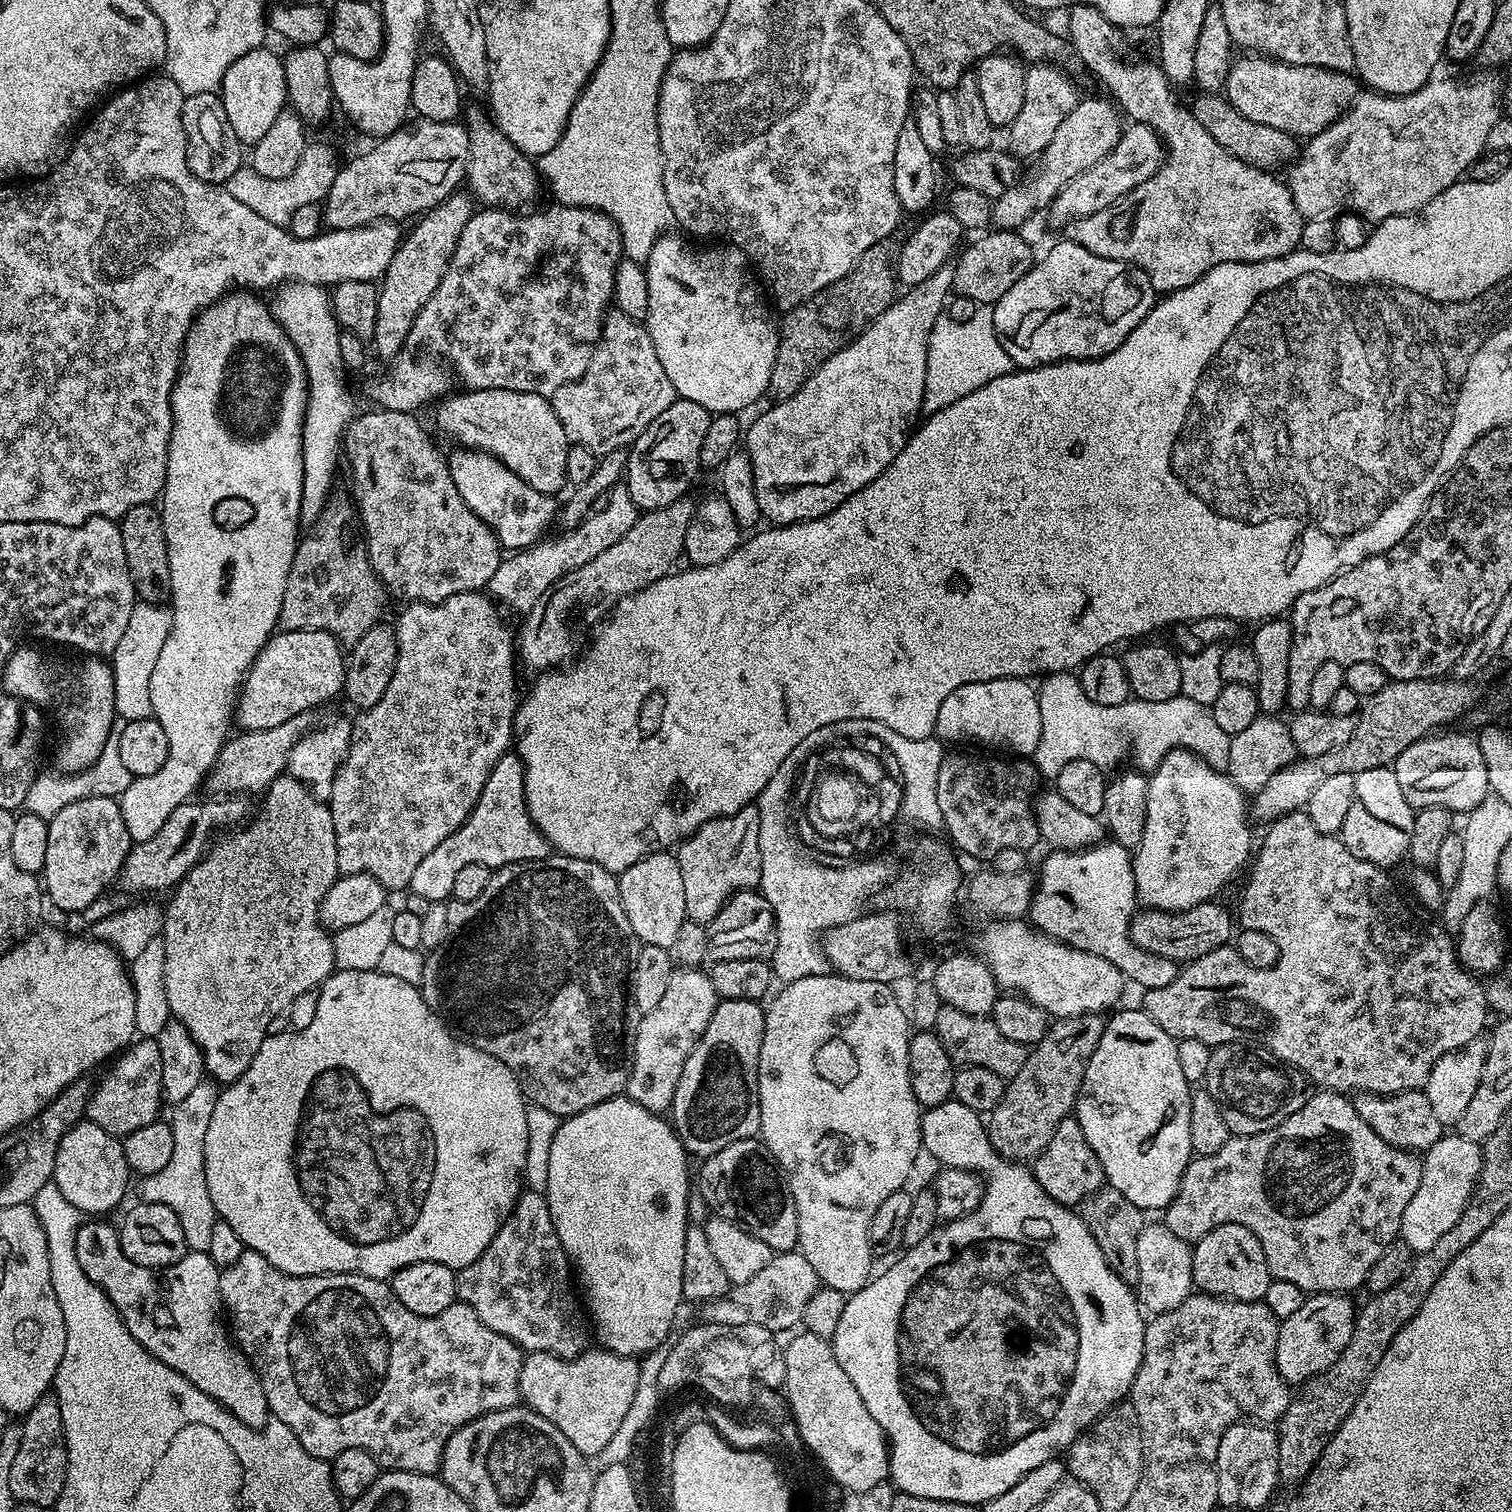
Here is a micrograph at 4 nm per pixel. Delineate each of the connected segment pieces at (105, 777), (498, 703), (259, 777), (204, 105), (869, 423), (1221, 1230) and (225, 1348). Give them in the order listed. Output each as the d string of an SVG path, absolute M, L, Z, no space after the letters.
M113 730L102 754L98 754L95 762L80 772L61 774L59 771L56 771L57 773L41 771L37 775L36 781L30 786L30 794L26 794L24 808L38 818L49 821L54 818L54 814L58 814L58 810L62 810L62 806L70 806L70 802L78 802L83 796L119 798L133 779L130 770L126 770L126 765L123 764L118 750L119 737L119 731Z
M480 590L463 592L454 594L437 604L412 602L405 608L408 609L394 621L398 658L394 662L394 674L390 678L390 686L386 686L386 694L382 694L382 698L378 698L374 706L363 709L357 715L360 717L355 717L352 726L352 744L334 778L334 790L330 801L334 818L334 838L338 846L338 870L345 876L368 872L386 890L407 889L410 878L414 878L414 870L422 863L422 858L426 858L426 854L430 854L430 850L434 850L438 842L450 838L450 834L454 834L454 830L458 830L458 826L466 822L470 810L474 810L478 802L478 794L482 794L482 786L486 786L490 770L496 765L498 758L506 755L513 743L514 721L518 707L518 692L516 696L518 648L514 643L513 629L511 632L507 622L500 617L501 609L494 603L491 595Z
M312 709L310 711L303 711L302 714L296 714L293 718L288 718L286 722L282 722L281 726L274 726L270 730L240 732L239 735L233 735L230 739L225 741L219 756L216 759L215 766L209 773L208 786L216 791L213 793L221 795L237 795L248 794L248 791L261 793L265 791L269 785L273 783L283 772L287 769L289 752L293 746L299 742L301 737L306 733L317 727L320 718L319 713Z
M203 92L184 97L182 130L186 130L186 162L190 166L190 174L194 174L194 178L202 178L202 182L207 184L223 186L226 178L230 178L230 174L234 174L234 170L238 170L245 163L246 152L242 147L242 141L238 138L238 134L234 134L234 126L230 126L230 118L226 118L226 106L223 99L216 92Z
M946 263L938 270L934 270L934 274L930 274L930 278L926 278L926 282L911 285L904 290L908 292L901 291L882 315L874 318L871 324L842 350L838 350L833 356L826 358L826 362L822 362L822 366L818 366L818 370L814 370L814 374L810 374L810 378L806 378L803 386L794 394L790 394L790 398L775 401L771 405L773 408L766 409L749 428L747 425L746 451L751 465L754 466L754 494L758 494L758 510L765 521L768 520L776 526L801 524L804 520L813 520L830 514L830 510L834 510L839 504L846 502L846 498L850 498L855 492L862 490L862 486L874 482L874 478L878 478L878 474L882 474L882 470L886 470L886 466L890 466L890 462L894 462L894 458L898 458L901 450L908 445L908 437L917 423L916 415L921 415L924 406L926 354L930 342L930 330L934 328L937 318L945 311L953 282L953 265Z
M1237 1224L1218 1226L1192 1244L1192 1274L1193 1285L1201 1293L1223 1296L1226 1300L1263 1301L1266 1286L1270 1286L1273 1279L1258 1238L1254 1238L1246 1226Z
M92 1218L89 1222L81 1223L76 1231L76 1257L78 1266L90 1278L90 1282L97 1284L110 1298L112 1305L118 1310L126 1330L138 1338L138 1342L154 1358L166 1362L174 1371L182 1373L187 1380L194 1382L202 1394L214 1398L228 1409L234 1418L238 1418L251 1428L263 1428L270 1413L266 1402L266 1390L260 1381L260 1373L252 1369L244 1353L236 1347L230 1339L229 1329L222 1312L220 1302L220 1274L221 1269L210 1259L207 1252L188 1251L174 1266L163 1269L162 1274L154 1268L143 1268L138 1262L130 1262L120 1245L120 1234L115 1227L103 1224L103 1219Z

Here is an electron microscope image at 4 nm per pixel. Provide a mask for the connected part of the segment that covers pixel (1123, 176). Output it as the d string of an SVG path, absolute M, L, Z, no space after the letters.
M1129 123L1121 131L1118 142L1102 162L1094 162L1090 170L1082 170L1053 198L1052 203L1046 209L1046 215L1052 219L1056 228L1063 229L1065 226L1082 219L1083 216L1098 214L1098 210L1106 210L1118 198L1130 194L1134 186L1142 186L1146 178L1150 178L1160 169L1164 162L1164 145L1156 132L1145 124Z

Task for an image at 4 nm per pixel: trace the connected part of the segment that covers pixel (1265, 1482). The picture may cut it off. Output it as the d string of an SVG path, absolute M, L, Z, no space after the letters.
M1237 1422L1222 1434L1218 1442L1216 1477L1218 1501L1228 1508L1260 1508L1272 1496L1280 1477L1278 1466L1279 1435L1259 1422Z

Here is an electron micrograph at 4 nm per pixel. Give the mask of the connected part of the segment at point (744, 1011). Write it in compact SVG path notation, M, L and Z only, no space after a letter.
M720 1000L714 1010L714 1018L710 1018L710 1026L702 1034L702 1038L694 1046L692 1055L686 1058L686 1066L682 1070L682 1078L678 1078L678 1090L674 1090L674 1098L670 1109L670 1123L684 1148L693 1156L703 1158L713 1156L722 1146L730 1146L730 1142L753 1139L760 1130L760 1091L758 1090L758 1058L762 1050L762 1034L764 1033L765 1009L755 1000Z

